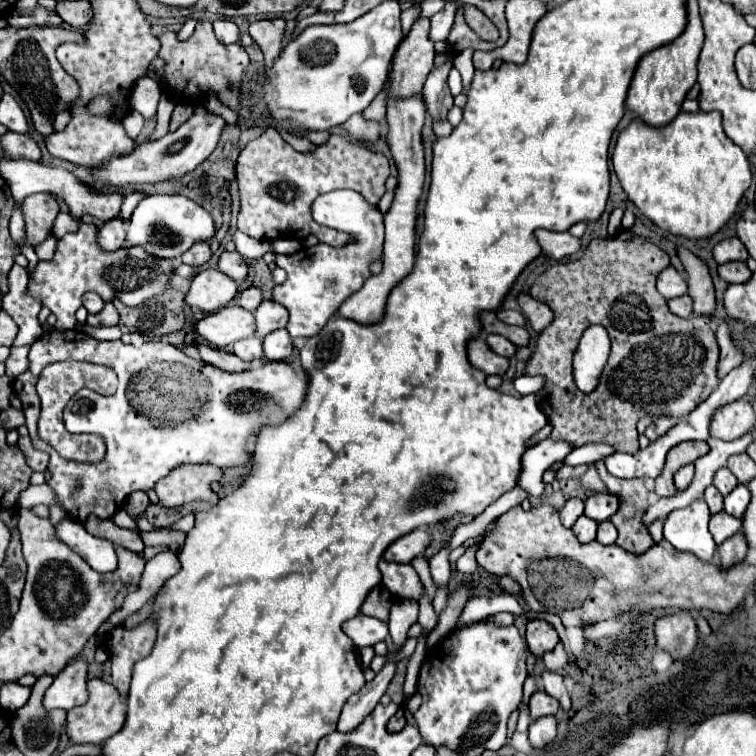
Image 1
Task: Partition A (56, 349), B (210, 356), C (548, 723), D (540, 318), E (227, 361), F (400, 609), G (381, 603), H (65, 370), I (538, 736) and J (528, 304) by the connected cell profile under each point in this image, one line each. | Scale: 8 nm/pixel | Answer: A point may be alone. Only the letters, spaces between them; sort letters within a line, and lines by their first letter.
A
B E
C I
D J
F
G
H

